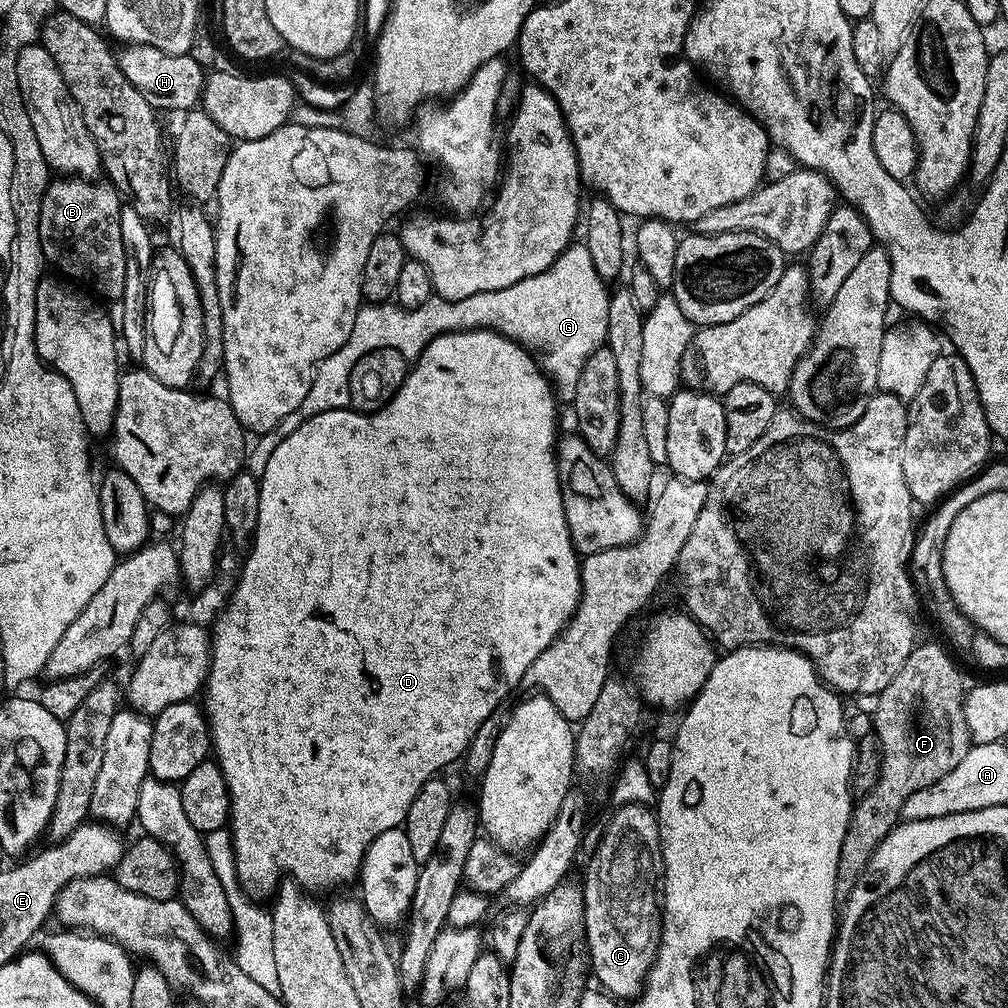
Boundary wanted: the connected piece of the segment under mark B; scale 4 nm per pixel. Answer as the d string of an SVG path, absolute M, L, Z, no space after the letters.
M78 176L49 179L48 189L42 198L42 210L38 214L38 238L42 242L42 254L45 261L51 267L53 264L61 272L59 273L61 277L69 276L64 278L69 281L77 280L77 282L72 281L77 285L85 284L80 286L97 297L105 296L105 298L100 297L105 301L116 302L119 301L126 282L126 250L122 246L122 226L120 225L122 197L111 182L92 183L96 182Z

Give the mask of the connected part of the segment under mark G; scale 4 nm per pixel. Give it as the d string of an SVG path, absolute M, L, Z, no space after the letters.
M573 242L549 268L542 270L542 274L522 278L522 282L514 282L514 286L506 286L502 290L470 294L470 298L453 300L450 306L440 306L444 308L401 308L395 302L365 303L354 318L350 338L346 338L346 342L342 342L342 346L338 346L338 350L334 350L334 354L330 354L330 358L316 368L310 391L306 393L306 398L302 398L302 406L294 414L286 414L274 430L255 437L256 445L253 448L251 445L246 452L247 471L257 478L263 474L266 462L270 462L270 454L274 454L274 446L280 445L286 434L294 434L294 430L298 430L298 426L314 414L349 407L352 402L350 370L354 370L363 356L379 348L393 348L401 352L405 360L415 362L432 337L441 336L443 332L490 328L508 336L532 353L540 371L551 379L557 397L571 402L582 366L586 366L586 358L606 344L610 292L604 288L607 288L606 282L598 270L594 270L587 243Z

